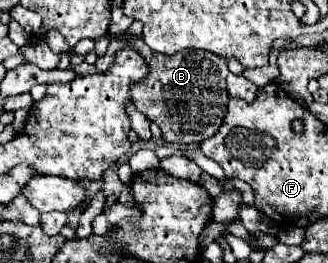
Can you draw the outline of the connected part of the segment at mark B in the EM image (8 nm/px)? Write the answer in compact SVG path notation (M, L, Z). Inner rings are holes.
M136 38L136 48L150 64L150 76L132 88L134 106L162 130L166 142L200 144L210 138L226 116L228 90L226 76L230 74L224 58L198 48L186 48L172 56L152 52L142 38Z

